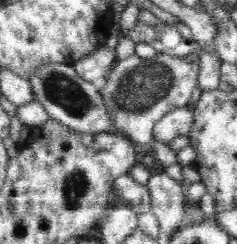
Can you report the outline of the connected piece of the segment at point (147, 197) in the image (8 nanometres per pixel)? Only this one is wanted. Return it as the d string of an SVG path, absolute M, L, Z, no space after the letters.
M129 173L119 175L113 183L113 197L123 199L136 213L151 211L151 195L146 185L134 180Z

